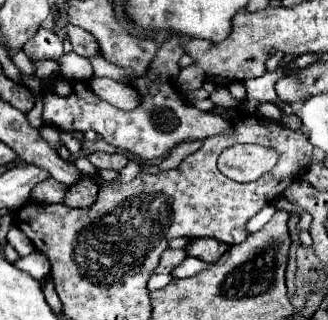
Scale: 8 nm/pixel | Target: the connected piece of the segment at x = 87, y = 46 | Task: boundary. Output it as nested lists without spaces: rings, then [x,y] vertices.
[[[66,26],[64,30],[66,30],[66,34],[68,34],[70,42],[72,42],[72,48],[74,48],[74,52],[76,52],[78,56],[92,58],[92,56],[102,54],[102,52],[100,52],[100,46],[98,46],[98,42],[96,42],[96,38],[94,38],[90,32],[86,32],[86,30],[78,28],[78,26]]]

